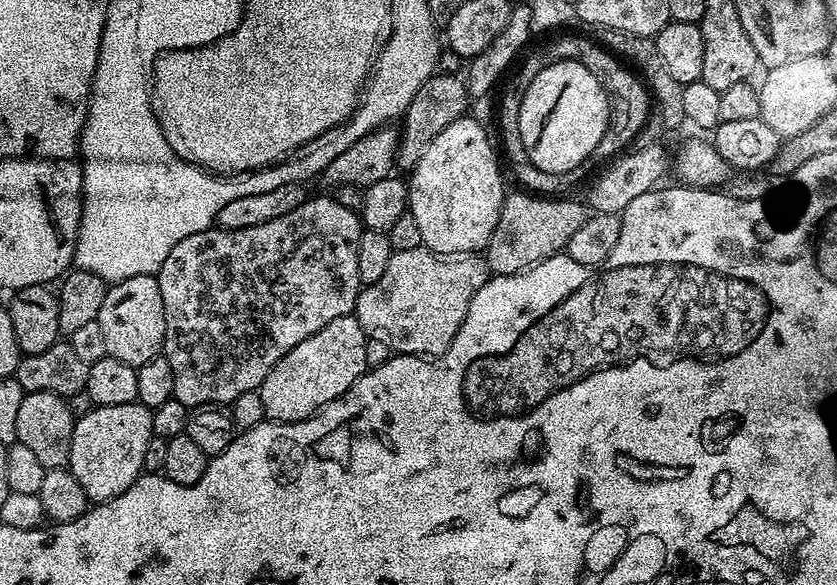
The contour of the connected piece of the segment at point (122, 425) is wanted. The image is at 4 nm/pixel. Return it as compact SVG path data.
M145 404L93 407L90 414L77 419L66 467L78 478L89 501L112 500L144 472L146 442L150 442L152 436L152 409Z

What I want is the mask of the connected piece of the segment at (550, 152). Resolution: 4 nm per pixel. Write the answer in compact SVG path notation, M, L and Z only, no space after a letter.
M556 60L551 63L529 82L524 96L519 97L520 112L514 128L516 132L520 131L520 144L535 171L569 174L587 156L591 157L598 142L602 142L605 130L610 127L610 101L598 78L594 78L594 74L586 70L586 66L576 60Z

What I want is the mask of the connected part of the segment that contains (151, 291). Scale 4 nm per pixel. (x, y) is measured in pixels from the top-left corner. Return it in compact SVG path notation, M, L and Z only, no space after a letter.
M150 275L115 281L102 302L102 310L98 310L96 321L102 326L108 355L118 358L118 362L126 362L137 369L150 362L150 358L161 355L166 318L159 279Z

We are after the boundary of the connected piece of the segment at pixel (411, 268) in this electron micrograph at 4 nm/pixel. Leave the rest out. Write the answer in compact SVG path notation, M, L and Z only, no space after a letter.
M423 246L393 252L382 278L361 287L354 315L368 339L386 342L393 353L435 358L452 345L470 298L489 278L487 259L475 252L440 256Z

